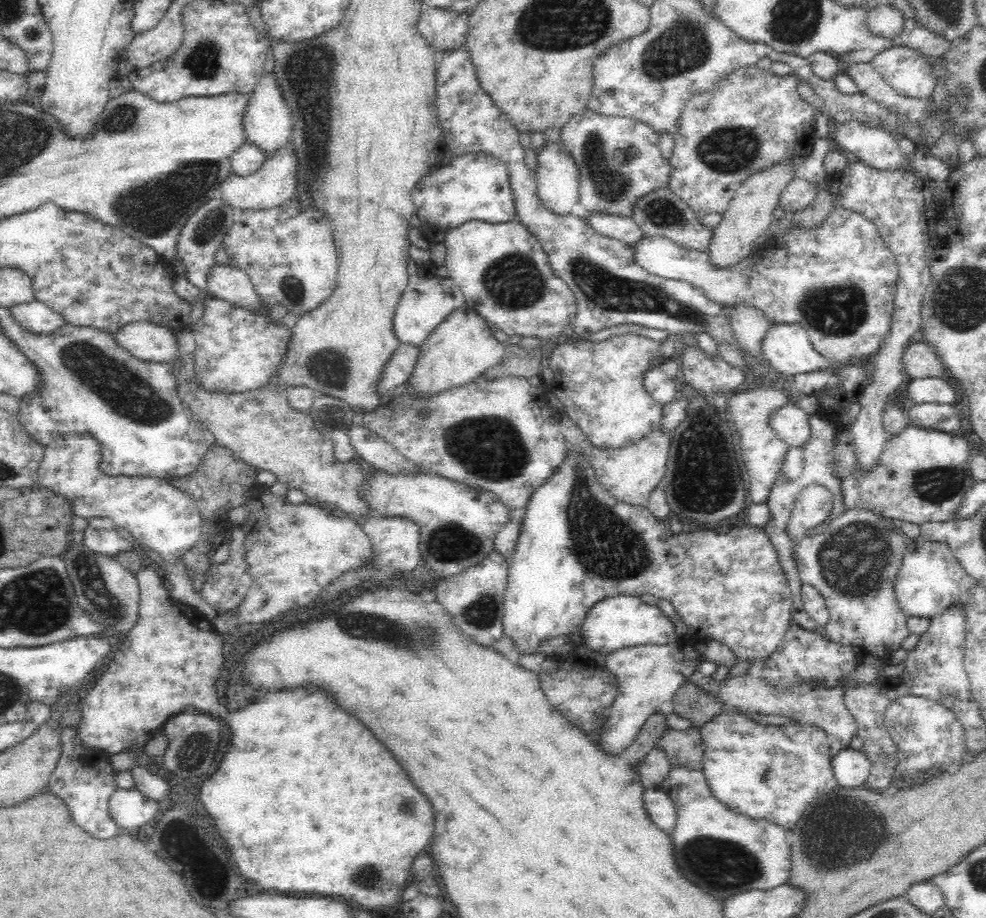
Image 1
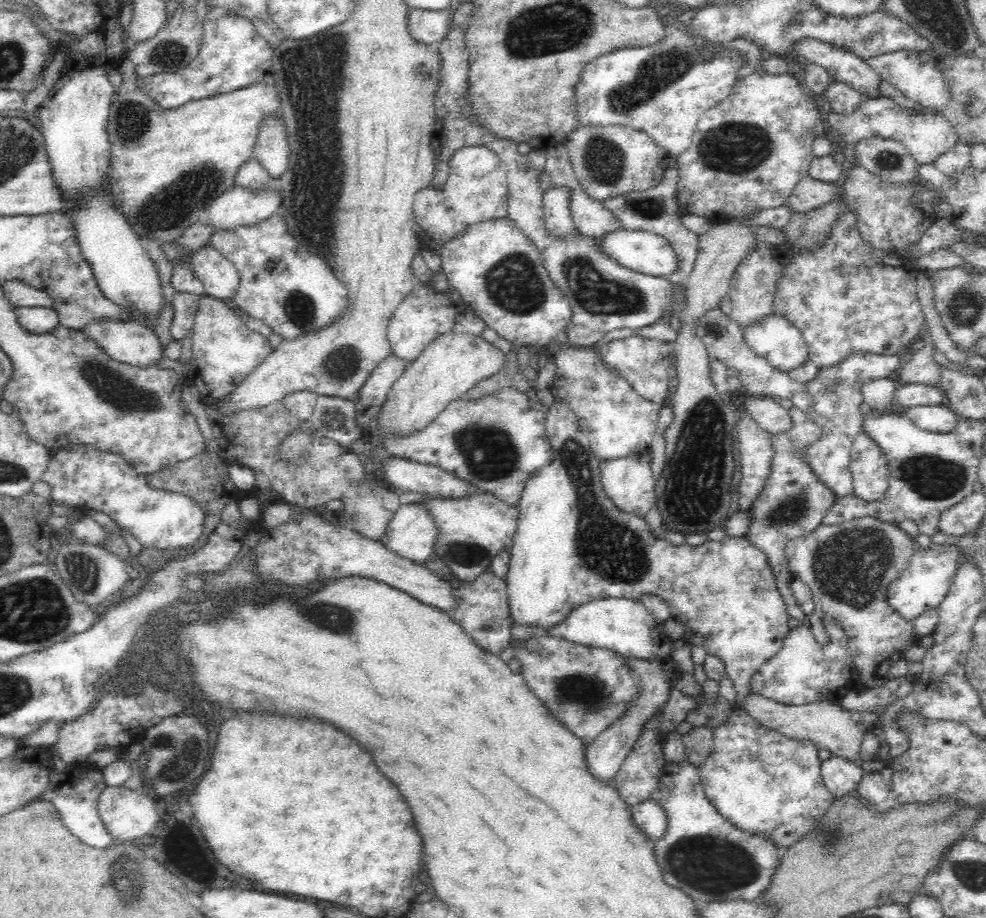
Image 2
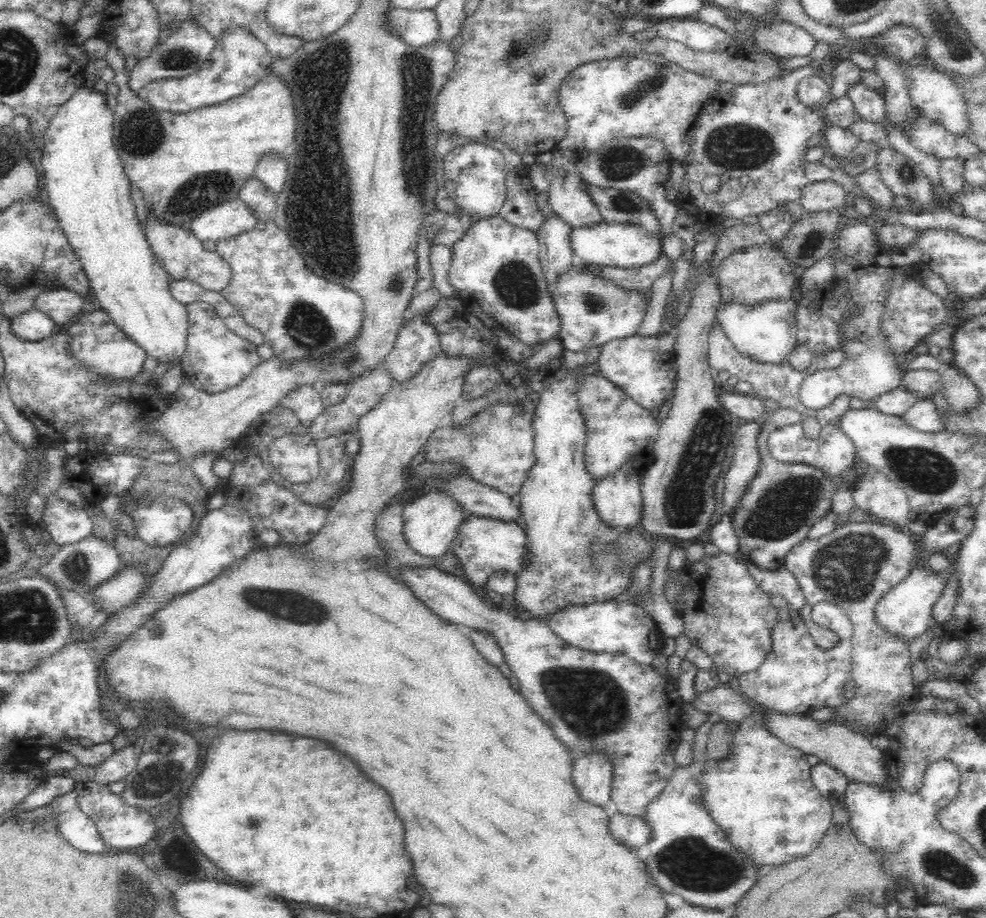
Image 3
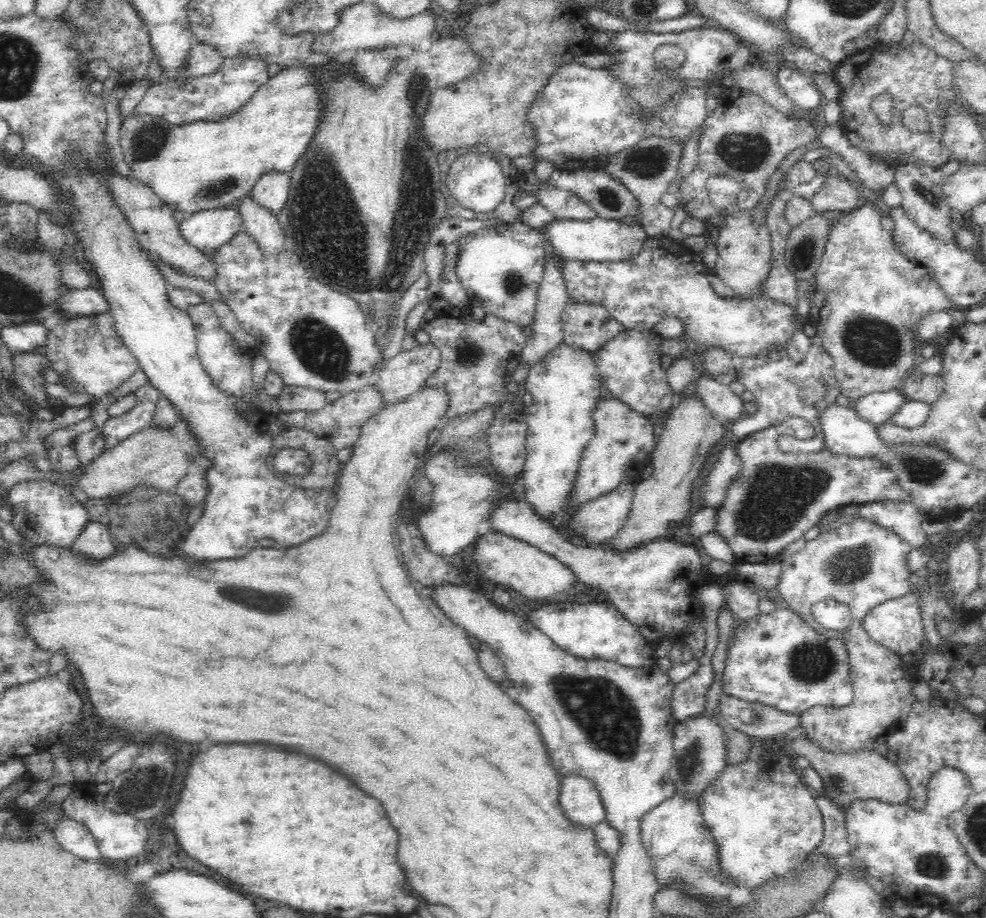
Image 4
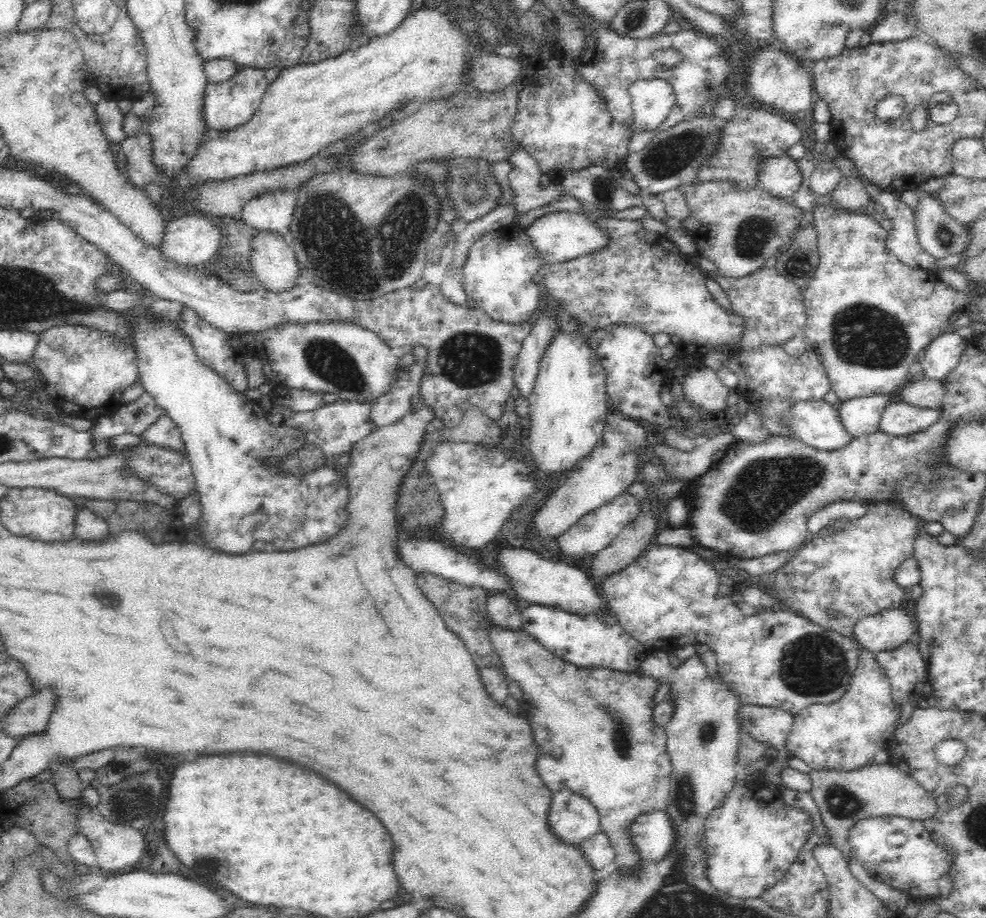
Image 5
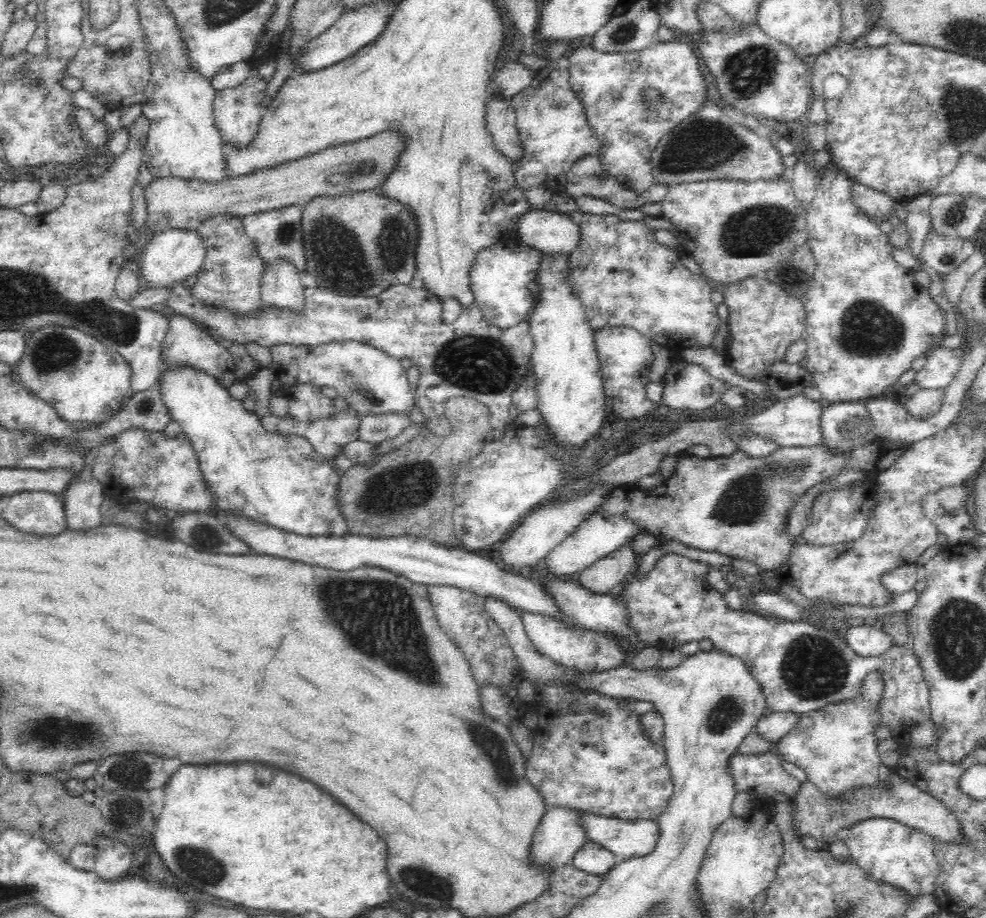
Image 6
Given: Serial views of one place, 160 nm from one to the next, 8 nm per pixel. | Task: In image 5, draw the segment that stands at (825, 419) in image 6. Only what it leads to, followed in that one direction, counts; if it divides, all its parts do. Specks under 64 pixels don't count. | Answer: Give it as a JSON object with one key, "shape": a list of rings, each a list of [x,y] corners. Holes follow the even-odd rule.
{"shape":[[[873,394],[846,399],[838,402],[837,406],[846,429],[856,438],[878,430],[882,414],[890,403],[892,396]]]}

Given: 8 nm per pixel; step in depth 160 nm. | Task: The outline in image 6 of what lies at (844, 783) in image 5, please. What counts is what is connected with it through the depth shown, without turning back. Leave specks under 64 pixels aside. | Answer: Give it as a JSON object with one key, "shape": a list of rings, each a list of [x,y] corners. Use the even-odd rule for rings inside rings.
{"shape":[[[892,769],[888,782],[876,780],[867,785],[844,789],[835,795],[828,795],[807,780],[800,786],[800,792],[794,796],[794,801],[800,806],[800,814],[798,814],[800,822],[796,822],[800,835],[812,836],[828,845],[836,843],[843,833],[848,832],[855,824],[878,817],[897,820],[899,823],[925,832],[930,838],[938,838],[942,841],[959,839],[958,823],[955,822],[954,814],[946,808],[946,805],[918,787],[912,779],[898,775]]]}

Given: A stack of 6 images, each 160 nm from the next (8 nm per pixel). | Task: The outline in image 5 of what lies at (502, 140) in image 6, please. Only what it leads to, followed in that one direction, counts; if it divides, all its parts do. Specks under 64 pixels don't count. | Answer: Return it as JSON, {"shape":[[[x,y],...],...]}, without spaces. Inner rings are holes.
{"shape":[[[524,149],[518,150],[509,160],[512,170],[508,174],[516,204],[516,215],[548,203],[558,202],[566,195],[559,182],[544,187],[540,184],[542,171],[536,160],[532,159]]]}

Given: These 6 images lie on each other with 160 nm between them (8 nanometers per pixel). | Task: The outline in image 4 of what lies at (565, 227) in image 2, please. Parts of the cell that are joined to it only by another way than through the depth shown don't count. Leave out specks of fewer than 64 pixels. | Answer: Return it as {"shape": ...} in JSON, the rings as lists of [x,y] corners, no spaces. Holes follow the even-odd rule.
{"shape":[[[556,251],[552,252],[552,256],[548,256],[545,260],[543,268],[543,277],[539,284],[537,294],[536,312],[534,324],[532,324],[532,336],[526,340],[522,349],[521,361],[528,363],[530,367],[539,364],[541,360],[554,350],[562,342],[562,323],[560,313],[568,298],[566,279],[564,279],[564,264],[566,259]]]}

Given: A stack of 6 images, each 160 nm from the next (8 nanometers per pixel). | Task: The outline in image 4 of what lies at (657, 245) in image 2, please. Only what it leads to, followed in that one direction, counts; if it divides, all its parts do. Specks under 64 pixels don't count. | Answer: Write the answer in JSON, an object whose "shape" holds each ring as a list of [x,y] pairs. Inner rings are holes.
{"shape":[[[595,217],[592,220],[554,220],[546,226],[545,236],[553,250],[566,260],[582,262],[624,262],[632,260],[644,249],[649,238],[641,224],[626,225],[618,219],[605,220]]]}

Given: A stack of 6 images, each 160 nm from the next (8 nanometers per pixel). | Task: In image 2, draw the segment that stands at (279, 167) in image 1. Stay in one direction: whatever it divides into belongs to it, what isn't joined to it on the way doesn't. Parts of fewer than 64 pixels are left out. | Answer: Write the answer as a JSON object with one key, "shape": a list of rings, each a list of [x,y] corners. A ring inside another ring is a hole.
{"shape":[[[274,177],[270,178],[270,184],[260,189],[234,183],[210,201],[208,222],[217,230],[226,230],[270,218],[282,204],[282,194],[276,184],[278,178]]]}

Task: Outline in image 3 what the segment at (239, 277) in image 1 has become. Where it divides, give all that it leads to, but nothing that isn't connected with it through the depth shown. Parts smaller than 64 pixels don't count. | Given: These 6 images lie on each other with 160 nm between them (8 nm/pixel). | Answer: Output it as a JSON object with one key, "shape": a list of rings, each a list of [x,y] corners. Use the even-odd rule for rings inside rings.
{"shape":[[[148,216],[148,222],[144,227],[146,240],[150,243],[158,262],[171,278],[183,278],[194,281],[205,291],[220,293],[232,280],[230,263],[226,262],[212,246],[196,238],[191,231],[186,231],[174,225],[160,223]]]}

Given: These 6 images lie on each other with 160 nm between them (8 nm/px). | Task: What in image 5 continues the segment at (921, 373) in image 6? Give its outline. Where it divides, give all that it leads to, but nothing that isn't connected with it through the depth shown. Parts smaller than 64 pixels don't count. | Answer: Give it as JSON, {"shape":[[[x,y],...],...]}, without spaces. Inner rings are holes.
{"shape":[[[948,330],[937,336],[925,348],[923,366],[924,378],[943,381],[958,364],[958,357],[965,348],[966,340],[957,331]]]}

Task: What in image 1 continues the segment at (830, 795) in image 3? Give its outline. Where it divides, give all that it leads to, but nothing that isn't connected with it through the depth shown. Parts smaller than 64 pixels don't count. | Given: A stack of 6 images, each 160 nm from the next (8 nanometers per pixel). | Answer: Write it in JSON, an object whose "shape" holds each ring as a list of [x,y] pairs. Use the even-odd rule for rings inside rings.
{"shape":[[[846,747],[833,756],[832,768],[838,784],[852,788],[863,786],[865,780],[868,780],[872,763],[863,749]]]}

